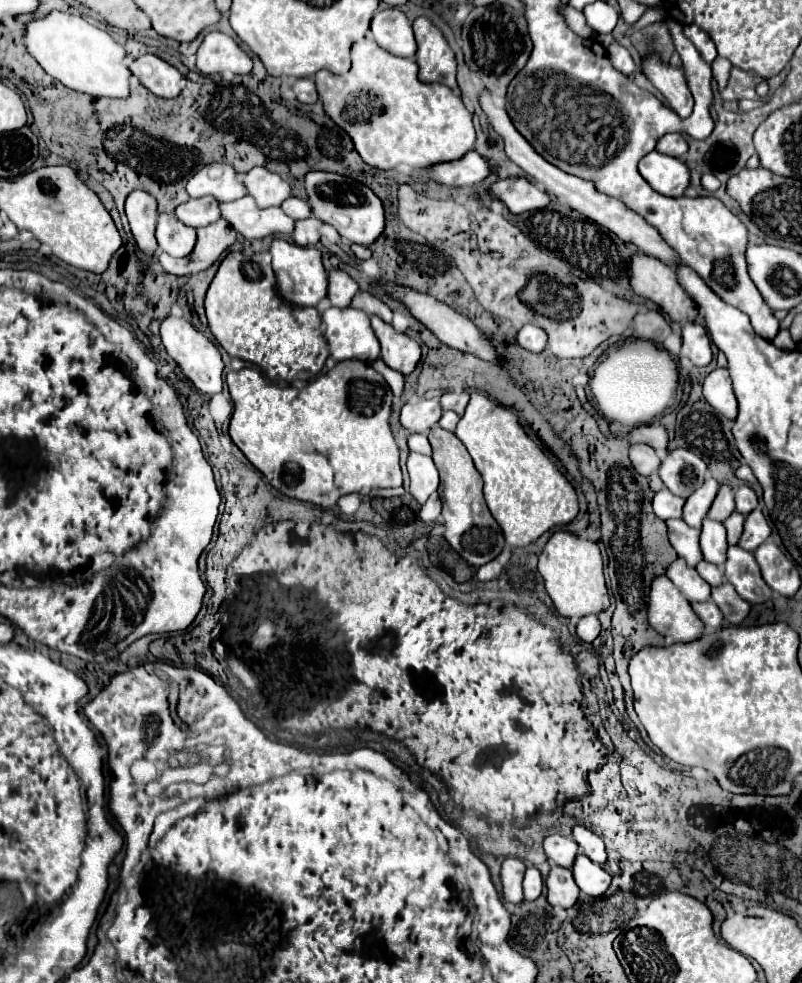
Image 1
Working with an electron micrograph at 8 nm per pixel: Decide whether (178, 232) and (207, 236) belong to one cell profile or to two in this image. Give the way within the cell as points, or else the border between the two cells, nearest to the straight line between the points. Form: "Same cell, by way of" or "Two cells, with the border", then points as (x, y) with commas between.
Two cells, with the border (160, 251), (178, 259), (188, 257), (196, 246), (197, 230)

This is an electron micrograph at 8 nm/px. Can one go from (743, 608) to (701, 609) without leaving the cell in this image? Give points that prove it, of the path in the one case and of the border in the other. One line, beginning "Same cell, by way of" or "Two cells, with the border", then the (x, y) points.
Two cells, with the border (711, 600), (718, 606), (718, 609), (720, 609), (720, 611), (722, 612), (723, 628)

